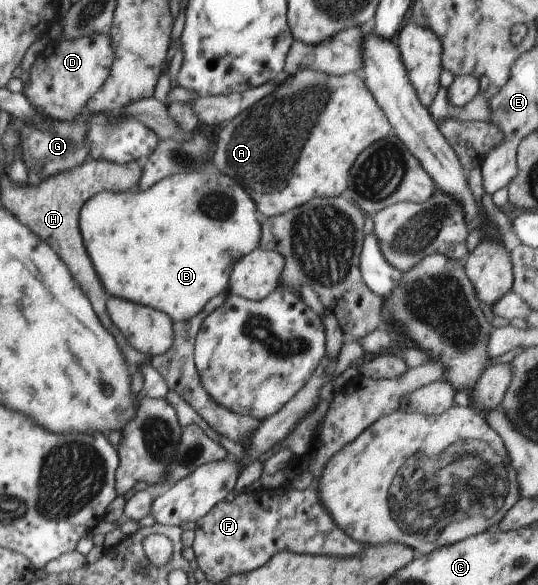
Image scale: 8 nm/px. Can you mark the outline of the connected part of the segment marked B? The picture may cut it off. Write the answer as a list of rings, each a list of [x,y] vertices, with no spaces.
[[[211,167],[193,171],[187,169],[184,173],[165,177],[146,191],[134,190],[133,192],[122,193],[101,191],[92,197],[93,200],[89,200],[89,204],[84,204],[85,212],[80,212],[80,232],[85,232],[84,243],[89,244],[88,255],[93,256],[92,263],[100,275],[100,280],[104,283],[104,288],[111,296],[132,300],[134,303],[147,305],[167,313],[174,322],[192,319],[195,315],[199,315],[217,295],[227,294],[232,270],[236,266],[236,262],[248,255],[252,250],[260,247],[262,218],[257,210],[257,205],[242,185],[238,185],[232,177],[220,173]]]

